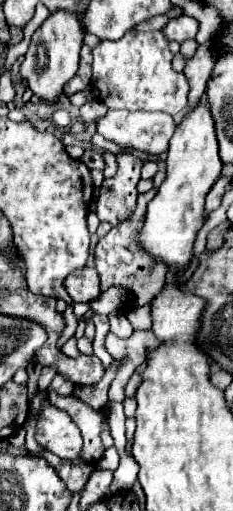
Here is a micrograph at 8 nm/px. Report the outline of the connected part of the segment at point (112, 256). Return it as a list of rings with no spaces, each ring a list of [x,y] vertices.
[[[151,189],[143,195],[139,195],[137,199],[137,209],[133,211],[133,215],[129,215],[129,219],[125,219],[125,223],[119,223],[117,227],[113,227],[103,239],[99,239],[97,247],[95,247],[95,267],[97,273],[101,277],[101,287],[109,289],[111,285],[121,285],[129,291],[131,299],[129,299],[129,307],[141,307],[145,303],[149,303],[153,297],[157,297],[165,285],[165,275],[167,275],[167,267],[161,259],[153,259],[139,241],[139,233],[141,227],[145,223],[145,213],[147,213],[147,203],[157,195],[157,189]]]

